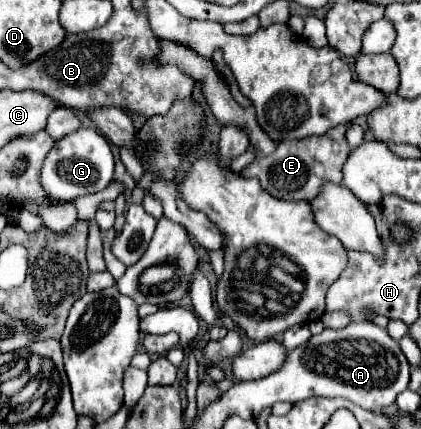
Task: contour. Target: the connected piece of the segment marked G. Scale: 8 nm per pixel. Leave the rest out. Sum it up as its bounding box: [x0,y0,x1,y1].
[41,128,113,200]

